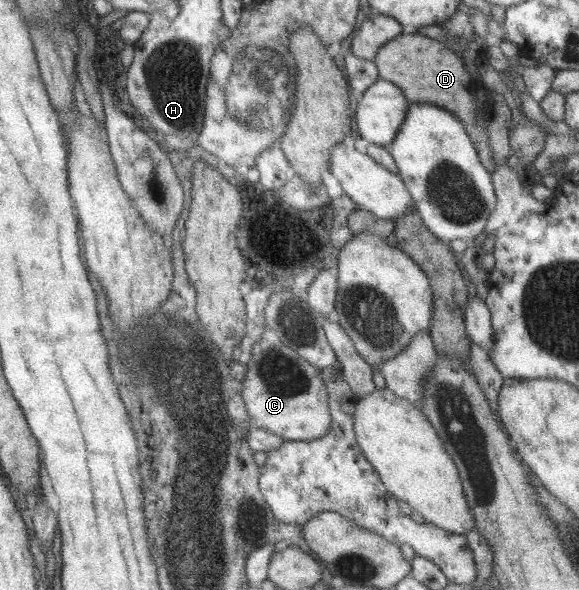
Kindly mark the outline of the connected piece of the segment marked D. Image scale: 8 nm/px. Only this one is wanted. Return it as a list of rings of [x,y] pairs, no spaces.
[[[406,31],[398,37],[395,37],[394,40],[390,40],[387,44],[384,44],[379,49],[378,56],[375,57],[375,62],[379,69],[379,76],[383,80],[393,81],[396,85],[399,85],[400,89],[403,89],[404,95],[412,104],[432,102],[433,104],[453,111],[464,122],[464,125],[467,126],[468,133],[471,133],[471,136],[476,141],[475,144],[479,149],[483,164],[492,172],[498,167],[492,160],[492,151],[490,150],[490,143],[488,143],[490,141],[488,139],[488,129],[486,129],[488,122],[486,121],[484,123],[484,117],[488,116],[487,108],[479,109],[479,105],[475,102],[477,100],[476,95],[474,95],[476,85],[472,89],[472,81],[474,79],[468,74],[462,56],[456,53],[454,49],[450,49],[445,43],[437,41],[436,39]]]

